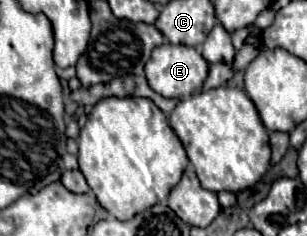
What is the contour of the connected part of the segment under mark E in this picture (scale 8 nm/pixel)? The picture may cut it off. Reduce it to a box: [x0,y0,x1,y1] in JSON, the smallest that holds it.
[145,43,209,99]

